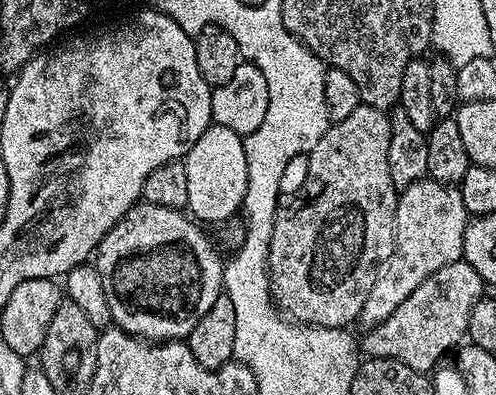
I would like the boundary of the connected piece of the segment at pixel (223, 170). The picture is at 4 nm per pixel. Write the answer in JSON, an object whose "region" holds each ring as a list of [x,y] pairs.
{"region":[[[210,124],[192,143],[182,161],[185,173],[188,175],[188,203],[186,209],[191,218],[199,222],[228,221],[234,213],[241,210],[244,195],[247,193],[248,165],[244,153],[245,140],[236,131],[228,127]]]}

